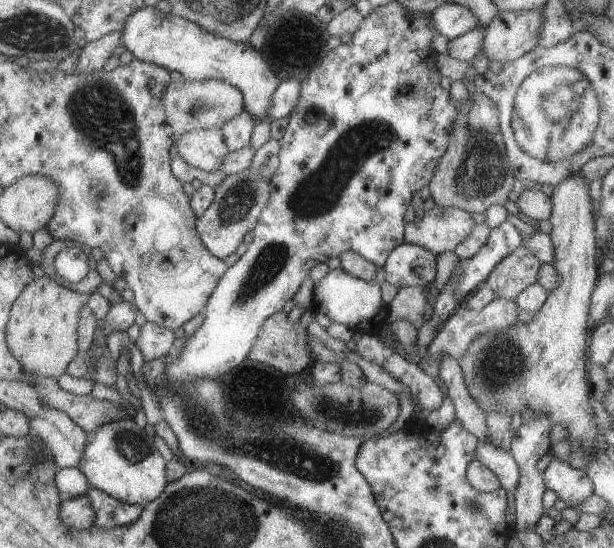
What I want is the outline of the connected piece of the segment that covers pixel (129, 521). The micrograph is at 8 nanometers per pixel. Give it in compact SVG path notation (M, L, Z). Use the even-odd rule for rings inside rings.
M89 487L84 497L89 501L94 514L92 526L98 529L132 525L141 512L141 507L118 501L96 488Z

